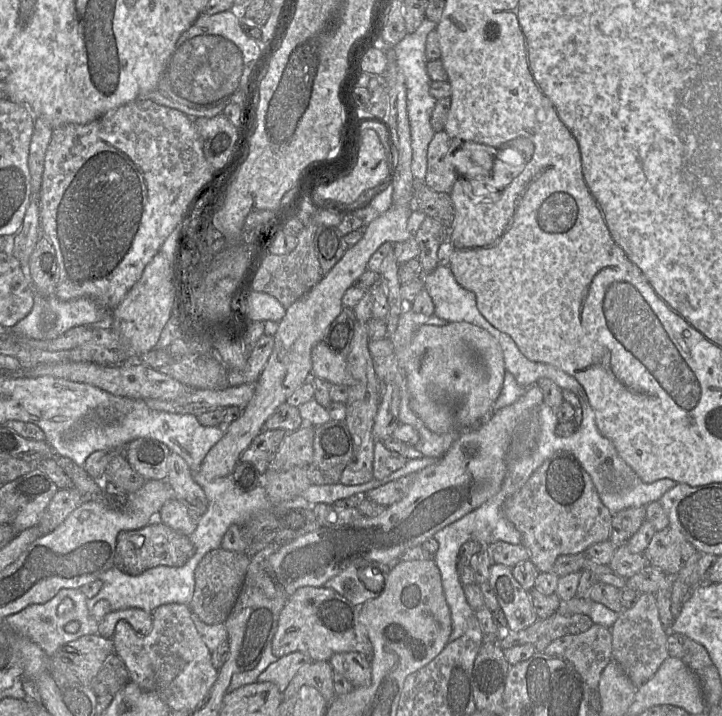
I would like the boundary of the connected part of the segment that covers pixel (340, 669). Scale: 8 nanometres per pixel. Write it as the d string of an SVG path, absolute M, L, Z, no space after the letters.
M356 652L336 653L329 663L335 673L341 674L354 687L368 686L371 682L370 659Z

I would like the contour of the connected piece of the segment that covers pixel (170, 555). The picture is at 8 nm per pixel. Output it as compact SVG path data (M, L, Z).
M158 519L137 530L123 530L117 536L114 567L122 572L136 576L157 567L181 567L194 555L195 546L189 536L181 534Z

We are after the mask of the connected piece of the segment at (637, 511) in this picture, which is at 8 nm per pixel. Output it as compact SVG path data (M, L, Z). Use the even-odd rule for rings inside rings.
M645 506L629 507L614 513L609 540L615 547L626 545L645 520Z

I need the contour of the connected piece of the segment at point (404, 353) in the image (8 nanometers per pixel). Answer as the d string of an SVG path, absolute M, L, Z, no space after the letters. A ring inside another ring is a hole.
M449 322L444 326L422 325L409 345L398 352L394 351L390 338L370 340L368 349L372 358L395 357L406 376L412 410L436 434L467 431L482 424L492 413L493 405L503 387L506 369L499 342L485 329L468 322Z

